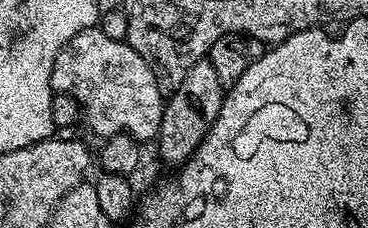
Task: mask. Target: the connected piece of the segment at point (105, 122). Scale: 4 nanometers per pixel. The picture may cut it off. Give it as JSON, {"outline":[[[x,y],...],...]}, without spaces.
{"outline":[[[99,26],[87,28],[77,34],[57,54],[57,62],[53,62],[51,87],[55,92],[64,92],[79,103],[81,120],[91,127],[102,138],[126,133],[138,142],[154,141],[159,135],[161,118],[165,107],[165,93],[157,86],[157,78],[153,78],[153,70],[149,70],[149,62],[127,45],[126,39],[113,41],[103,34]]]}

